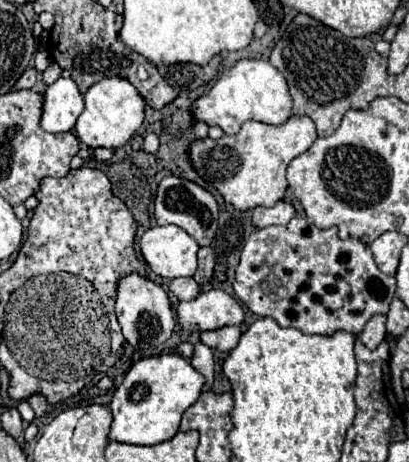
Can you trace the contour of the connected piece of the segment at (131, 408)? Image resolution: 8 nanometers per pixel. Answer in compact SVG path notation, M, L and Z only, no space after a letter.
M177 353L139 359L127 371L123 383L115 389L109 403L113 413L109 441L133 445L159 445L169 441L179 431L183 411L199 399L203 383L203 375L199 375L191 363Z

